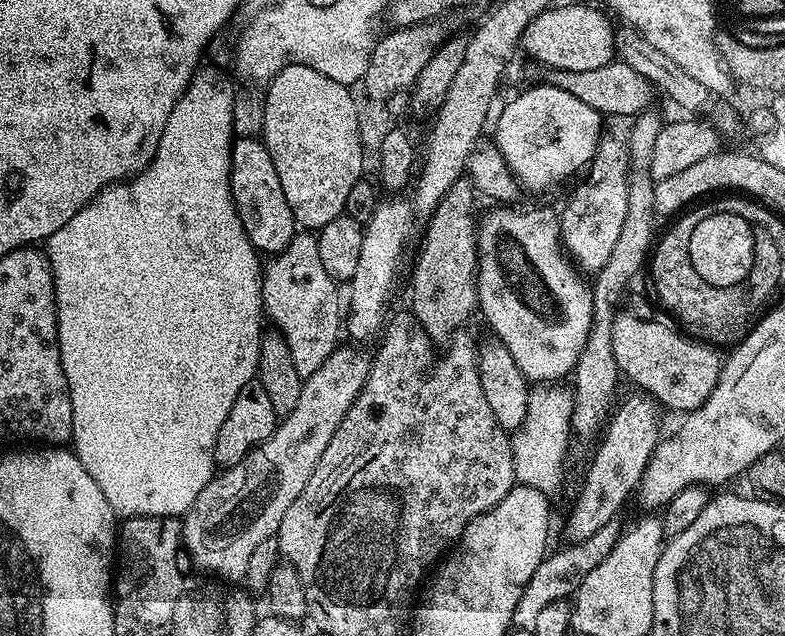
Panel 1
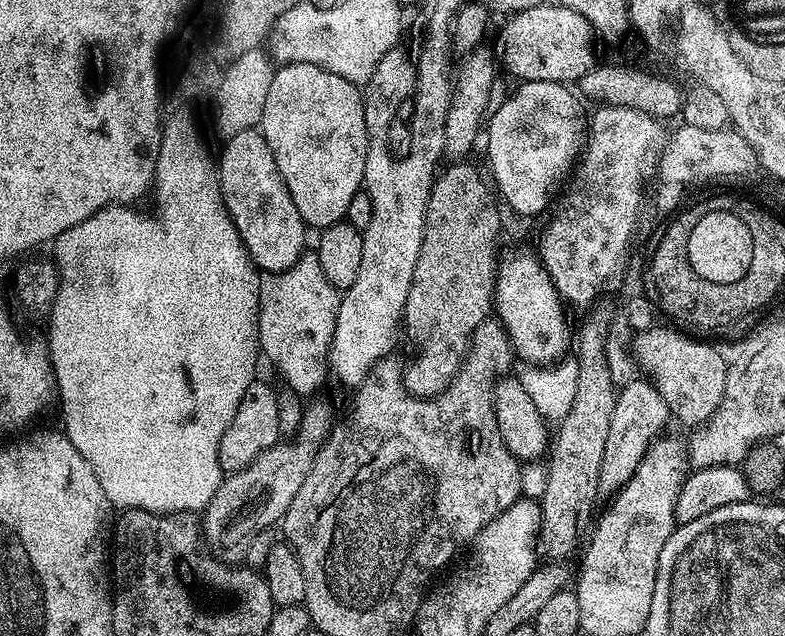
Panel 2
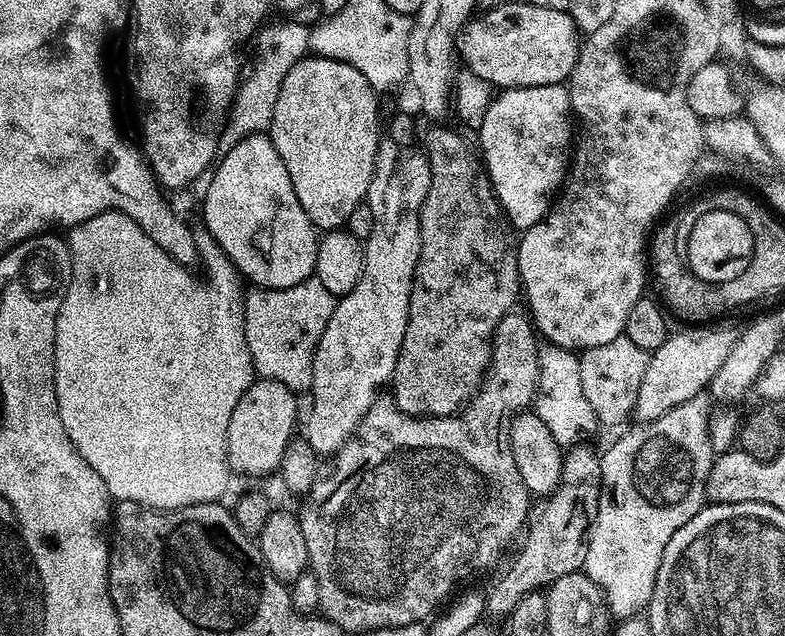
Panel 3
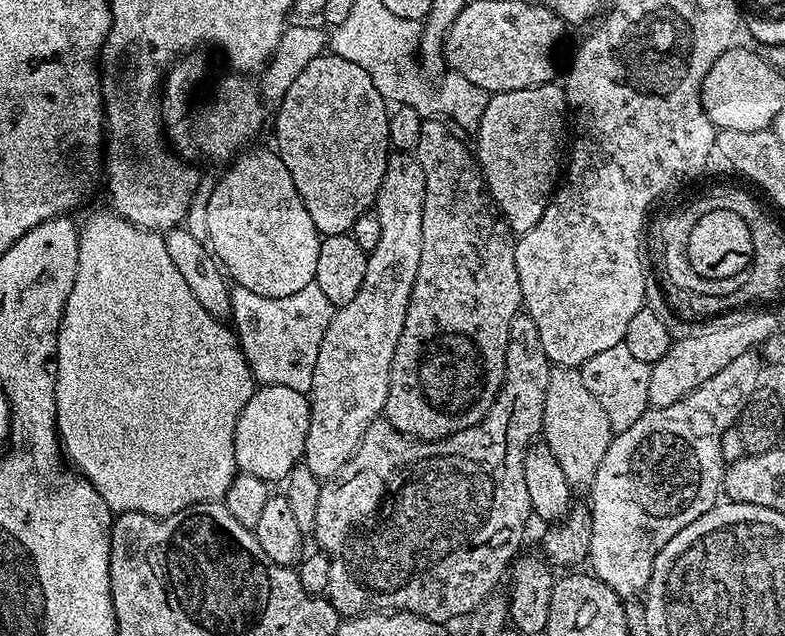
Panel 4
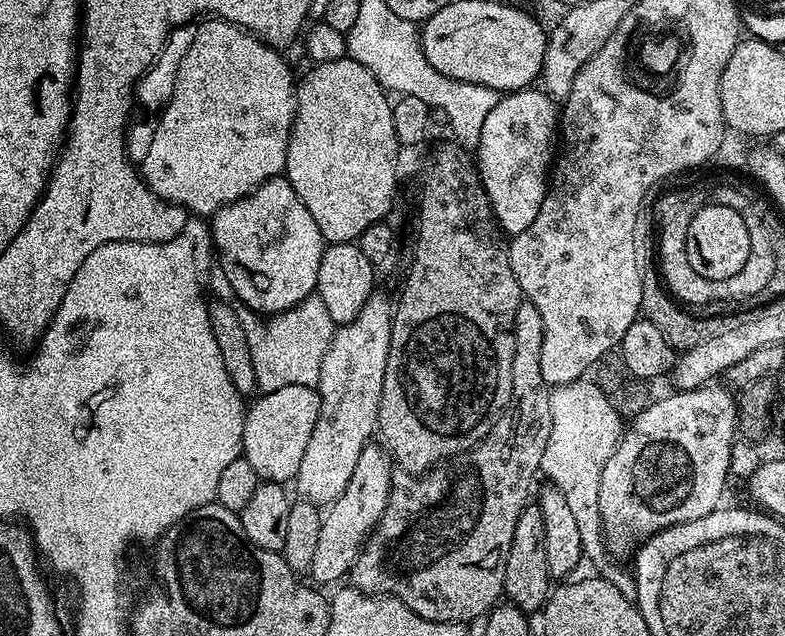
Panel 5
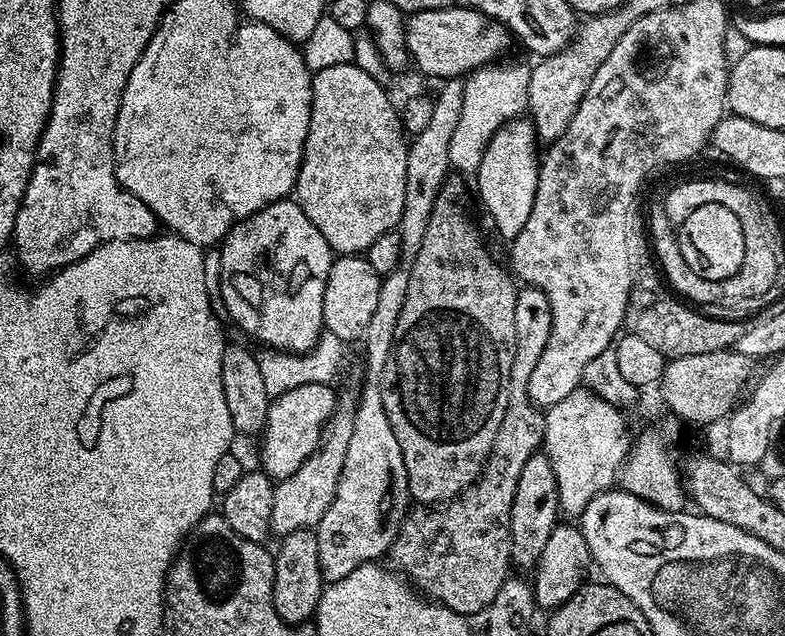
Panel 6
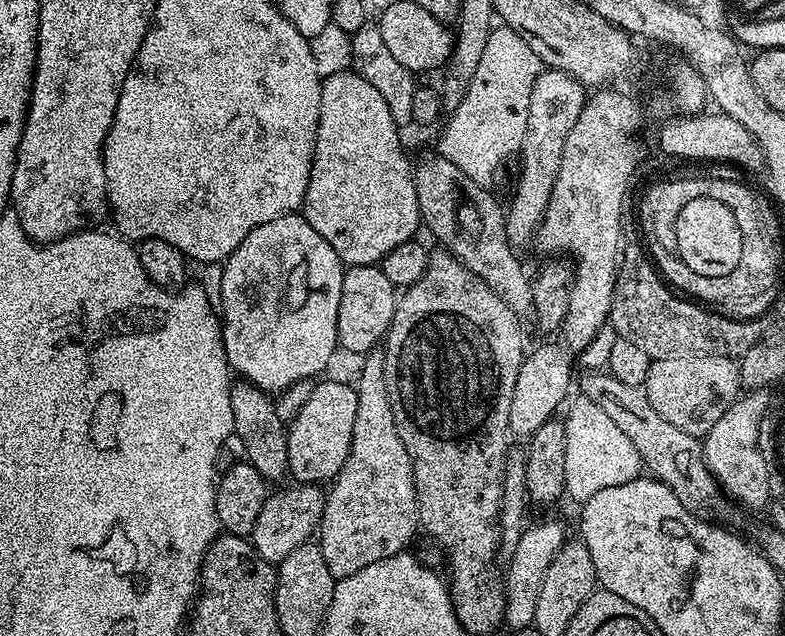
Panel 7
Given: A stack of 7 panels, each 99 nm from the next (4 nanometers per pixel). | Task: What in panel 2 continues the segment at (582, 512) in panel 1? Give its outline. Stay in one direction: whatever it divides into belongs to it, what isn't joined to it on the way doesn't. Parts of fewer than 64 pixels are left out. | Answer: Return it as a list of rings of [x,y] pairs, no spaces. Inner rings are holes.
[[[631,379],[616,393],[614,414],[610,414],[610,434],[606,434],[606,454],[602,454],[601,493],[614,494],[630,480],[652,441],[667,429],[664,427],[670,421],[668,406],[655,383],[643,379]]]

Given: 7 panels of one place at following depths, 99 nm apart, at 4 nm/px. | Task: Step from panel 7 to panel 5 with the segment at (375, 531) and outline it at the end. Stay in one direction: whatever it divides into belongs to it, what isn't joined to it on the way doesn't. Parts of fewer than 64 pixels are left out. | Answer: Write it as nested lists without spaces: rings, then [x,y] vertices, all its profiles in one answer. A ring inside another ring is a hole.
[[[369,442],[362,450],[354,474],[350,474],[350,482],[346,482],[346,490],[333,504],[327,505],[323,513],[322,531],[318,533],[318,542],[314,546],[314,562],[310,562],[307,570],[313,585],[339,585],[339,580],[351,573],[352,563],[360,556],[366,538],[372,535],[388,505],[388,495],[394,483],[392,468],[393,461],[383,447],[375,448],[375,443]]]

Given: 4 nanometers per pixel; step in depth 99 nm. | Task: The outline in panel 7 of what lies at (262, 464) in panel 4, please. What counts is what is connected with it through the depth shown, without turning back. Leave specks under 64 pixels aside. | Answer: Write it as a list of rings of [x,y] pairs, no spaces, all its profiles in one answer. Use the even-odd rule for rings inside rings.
[[[321,379],[310,398],[287,425],[288,476],[301,484],[323,485],[332,481],[342,470],[350,454],[354,434],[354,414],[358,412],[358,393],[351,383]]]

